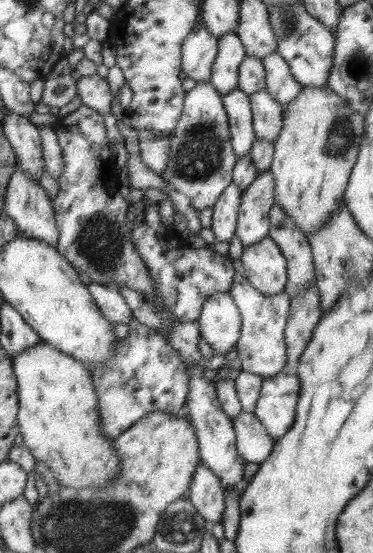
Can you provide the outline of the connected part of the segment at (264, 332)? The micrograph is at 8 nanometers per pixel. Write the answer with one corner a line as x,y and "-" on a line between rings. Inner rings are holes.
242,269
233,275
234,285
230,289
230,296
241,313
241,332
236,349
242,360
242,370
261,375
268,379
280,374
286,365
286,347
284,330
288,321
290,297
285,293
266,296
256,290
242,275

